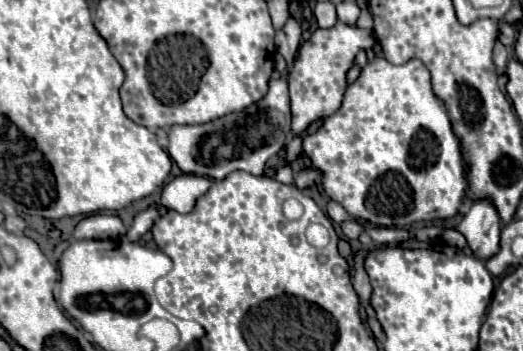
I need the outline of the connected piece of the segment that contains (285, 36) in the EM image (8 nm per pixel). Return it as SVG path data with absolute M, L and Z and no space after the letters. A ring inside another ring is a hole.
M293 17L285 23L285 27L281 31L277 31L275 35L275 43L277 43L277 49L279 53L285 57L287 61L287 71L293 67L293 59L295 59L295 53L299 49L299 43L301 43L301 25L299 21L295 21Z

